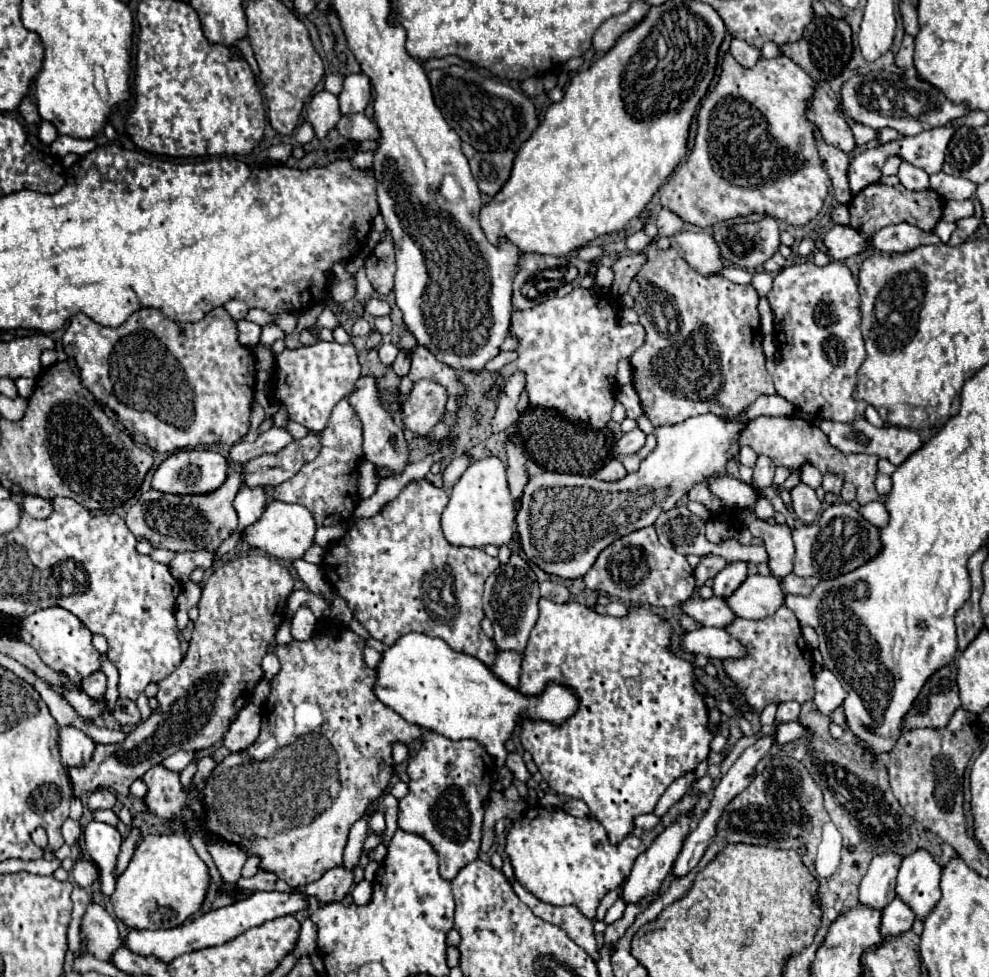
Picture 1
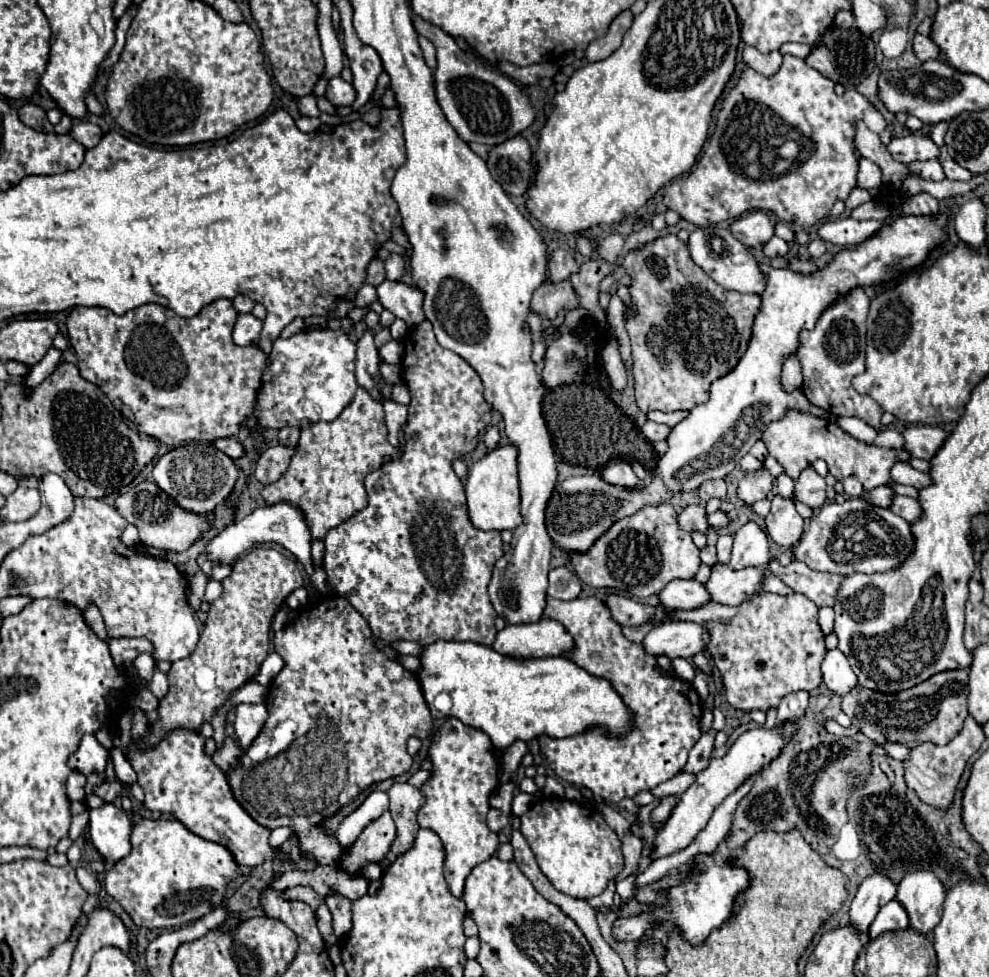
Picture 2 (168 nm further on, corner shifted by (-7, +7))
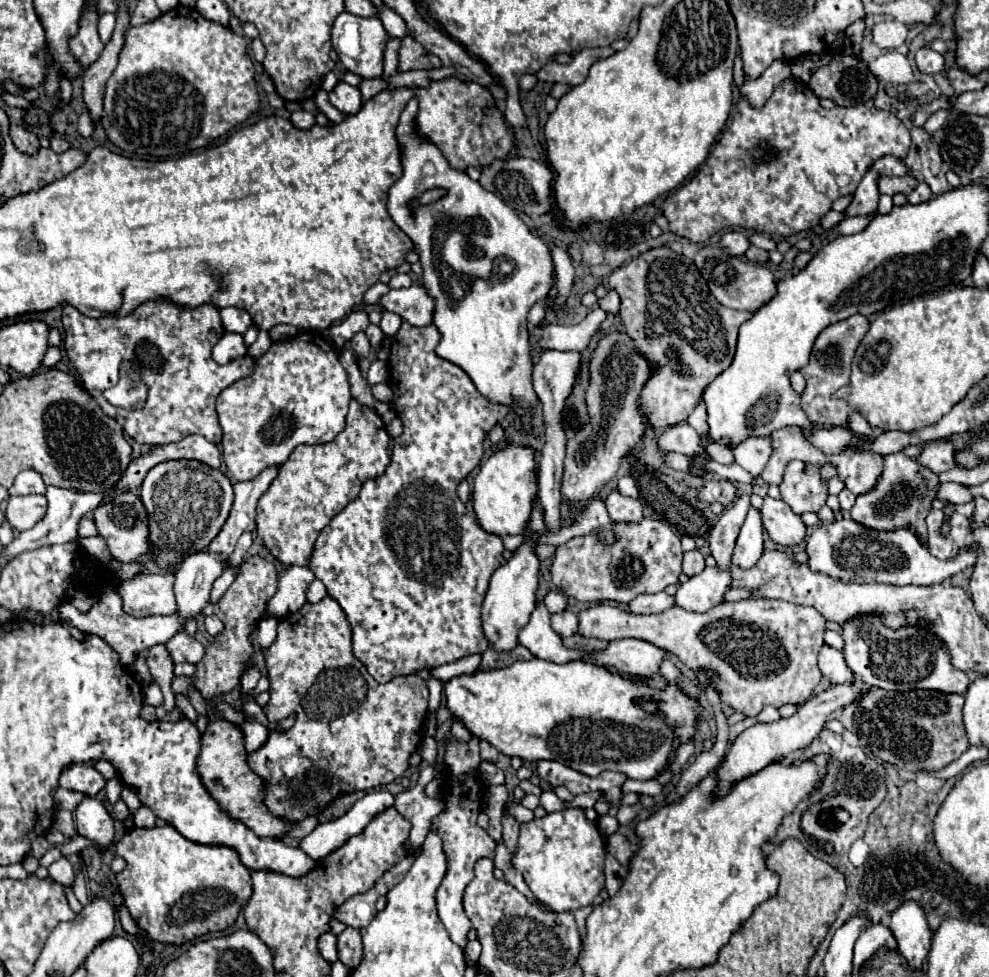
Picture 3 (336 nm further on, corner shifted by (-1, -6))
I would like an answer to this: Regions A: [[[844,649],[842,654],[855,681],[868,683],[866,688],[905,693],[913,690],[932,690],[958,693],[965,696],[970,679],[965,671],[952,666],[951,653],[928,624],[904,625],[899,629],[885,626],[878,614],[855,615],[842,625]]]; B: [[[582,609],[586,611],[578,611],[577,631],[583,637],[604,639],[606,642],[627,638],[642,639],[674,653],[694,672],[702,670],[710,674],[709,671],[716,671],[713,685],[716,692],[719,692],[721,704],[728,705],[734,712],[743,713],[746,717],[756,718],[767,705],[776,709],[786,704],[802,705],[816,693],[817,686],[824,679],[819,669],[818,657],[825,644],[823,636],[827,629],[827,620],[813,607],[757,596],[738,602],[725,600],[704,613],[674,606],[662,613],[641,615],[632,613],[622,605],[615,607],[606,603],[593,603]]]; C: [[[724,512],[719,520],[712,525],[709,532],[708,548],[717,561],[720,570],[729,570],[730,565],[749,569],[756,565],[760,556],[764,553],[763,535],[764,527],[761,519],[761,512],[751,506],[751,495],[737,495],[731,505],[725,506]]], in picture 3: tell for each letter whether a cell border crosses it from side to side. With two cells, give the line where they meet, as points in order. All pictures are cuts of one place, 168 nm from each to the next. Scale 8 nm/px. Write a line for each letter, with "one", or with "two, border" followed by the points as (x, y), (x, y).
A: one
B: one
C: two, border (751, 506), (739, 528), (730, 558), (731, 563)

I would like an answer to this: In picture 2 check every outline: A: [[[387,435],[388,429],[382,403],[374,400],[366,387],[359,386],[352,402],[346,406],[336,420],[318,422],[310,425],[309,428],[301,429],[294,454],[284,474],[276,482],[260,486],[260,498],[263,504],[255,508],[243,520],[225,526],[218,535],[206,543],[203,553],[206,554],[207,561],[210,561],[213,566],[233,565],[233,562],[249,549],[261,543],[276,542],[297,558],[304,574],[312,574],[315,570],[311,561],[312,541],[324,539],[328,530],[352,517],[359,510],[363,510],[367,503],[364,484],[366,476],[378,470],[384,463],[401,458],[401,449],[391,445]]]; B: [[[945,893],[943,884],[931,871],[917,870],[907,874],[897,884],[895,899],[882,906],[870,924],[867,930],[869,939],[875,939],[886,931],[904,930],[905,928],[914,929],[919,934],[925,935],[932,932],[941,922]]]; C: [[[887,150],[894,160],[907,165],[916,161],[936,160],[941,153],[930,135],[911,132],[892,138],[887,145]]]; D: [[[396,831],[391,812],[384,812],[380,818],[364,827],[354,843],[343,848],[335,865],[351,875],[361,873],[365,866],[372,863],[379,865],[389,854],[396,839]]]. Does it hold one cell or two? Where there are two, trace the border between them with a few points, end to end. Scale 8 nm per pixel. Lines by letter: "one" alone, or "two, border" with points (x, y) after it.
A: two, border (263, 504), (286, 501), (297, 507), (303, 515), (303, 519), (313, 539)
B: two, border (894, 899), (905, 911), (909, 927)
C: one
D: one

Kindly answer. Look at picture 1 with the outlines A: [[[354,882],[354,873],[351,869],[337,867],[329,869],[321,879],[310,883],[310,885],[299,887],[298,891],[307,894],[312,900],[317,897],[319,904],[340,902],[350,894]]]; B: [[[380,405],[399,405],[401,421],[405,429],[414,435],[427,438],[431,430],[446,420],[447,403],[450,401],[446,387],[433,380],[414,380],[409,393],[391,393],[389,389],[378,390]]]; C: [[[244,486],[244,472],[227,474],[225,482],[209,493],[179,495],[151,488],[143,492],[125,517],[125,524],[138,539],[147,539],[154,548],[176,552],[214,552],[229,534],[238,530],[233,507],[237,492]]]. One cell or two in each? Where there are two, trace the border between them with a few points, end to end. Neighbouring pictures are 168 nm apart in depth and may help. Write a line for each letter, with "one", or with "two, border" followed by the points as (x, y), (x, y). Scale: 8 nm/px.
A: one
B: one
C: one

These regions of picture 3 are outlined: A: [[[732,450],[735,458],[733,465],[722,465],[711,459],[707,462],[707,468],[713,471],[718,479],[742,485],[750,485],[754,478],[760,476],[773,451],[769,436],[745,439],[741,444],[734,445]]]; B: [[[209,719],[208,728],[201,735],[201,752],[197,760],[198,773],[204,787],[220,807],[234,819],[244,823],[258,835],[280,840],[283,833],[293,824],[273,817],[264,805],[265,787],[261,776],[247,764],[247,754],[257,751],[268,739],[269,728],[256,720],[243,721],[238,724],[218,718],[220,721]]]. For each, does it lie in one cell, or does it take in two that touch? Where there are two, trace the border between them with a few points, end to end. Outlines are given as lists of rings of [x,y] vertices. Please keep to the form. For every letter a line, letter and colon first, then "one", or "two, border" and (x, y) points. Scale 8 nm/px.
A: two, border (735, 463), (739, 464), (754, 477)
B: two, border (237, 725), (243, 739), (243, 747), (247, 753)

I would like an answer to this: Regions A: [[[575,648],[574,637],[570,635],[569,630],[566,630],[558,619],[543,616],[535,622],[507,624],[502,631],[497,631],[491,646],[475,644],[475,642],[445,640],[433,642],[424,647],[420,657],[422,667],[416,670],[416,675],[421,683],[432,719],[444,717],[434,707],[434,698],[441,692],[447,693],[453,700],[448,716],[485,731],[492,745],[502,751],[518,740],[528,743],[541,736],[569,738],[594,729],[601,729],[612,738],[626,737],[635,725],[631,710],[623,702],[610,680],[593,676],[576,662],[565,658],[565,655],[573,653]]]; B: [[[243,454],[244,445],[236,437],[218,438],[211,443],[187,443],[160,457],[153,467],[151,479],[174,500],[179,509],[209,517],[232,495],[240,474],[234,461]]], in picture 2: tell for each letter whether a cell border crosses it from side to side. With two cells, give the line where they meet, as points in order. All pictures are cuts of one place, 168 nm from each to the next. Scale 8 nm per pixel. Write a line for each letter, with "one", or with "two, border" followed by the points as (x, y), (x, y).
A: two, border (491, 646), (500, 653), (515, 657), (564, 655)
B: two, border (210, 445), (220, 449), (235, 460)

